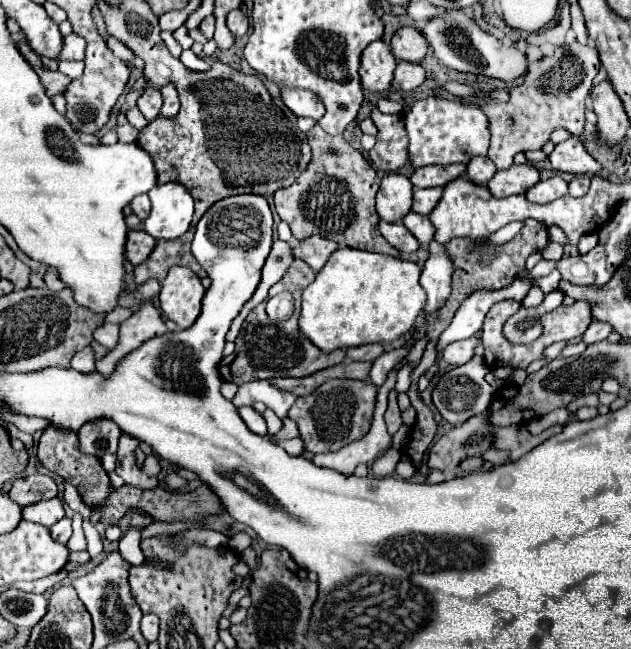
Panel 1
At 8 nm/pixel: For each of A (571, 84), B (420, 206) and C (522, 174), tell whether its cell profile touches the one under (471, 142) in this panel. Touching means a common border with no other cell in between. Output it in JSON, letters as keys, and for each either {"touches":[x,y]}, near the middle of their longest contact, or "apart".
{"A":{"touches":[488,127]},"B":"apart","C":"apart"}

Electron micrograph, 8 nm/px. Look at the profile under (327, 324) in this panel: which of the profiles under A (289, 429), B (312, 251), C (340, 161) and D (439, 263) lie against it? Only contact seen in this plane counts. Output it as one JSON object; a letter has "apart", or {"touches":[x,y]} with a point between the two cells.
{"A":"apart","B":{"touches":[327,259]},"C":{"touches":[371,251]},"D":{"touches":[423,290]}}

